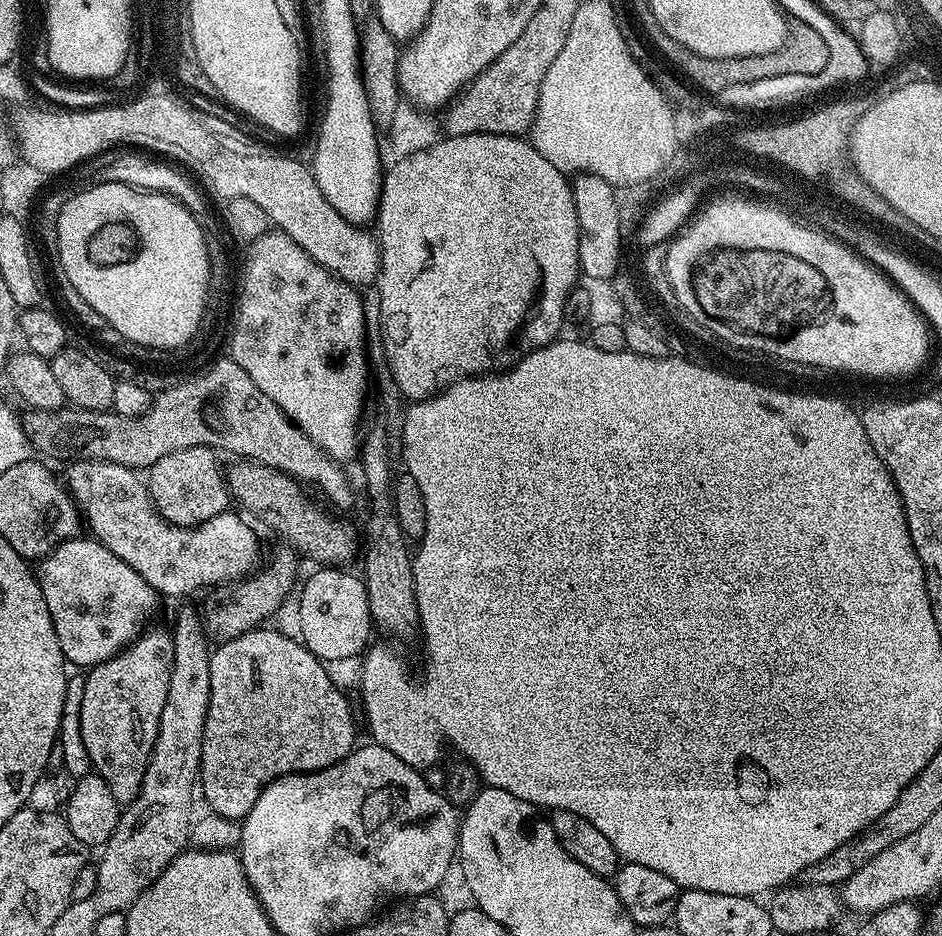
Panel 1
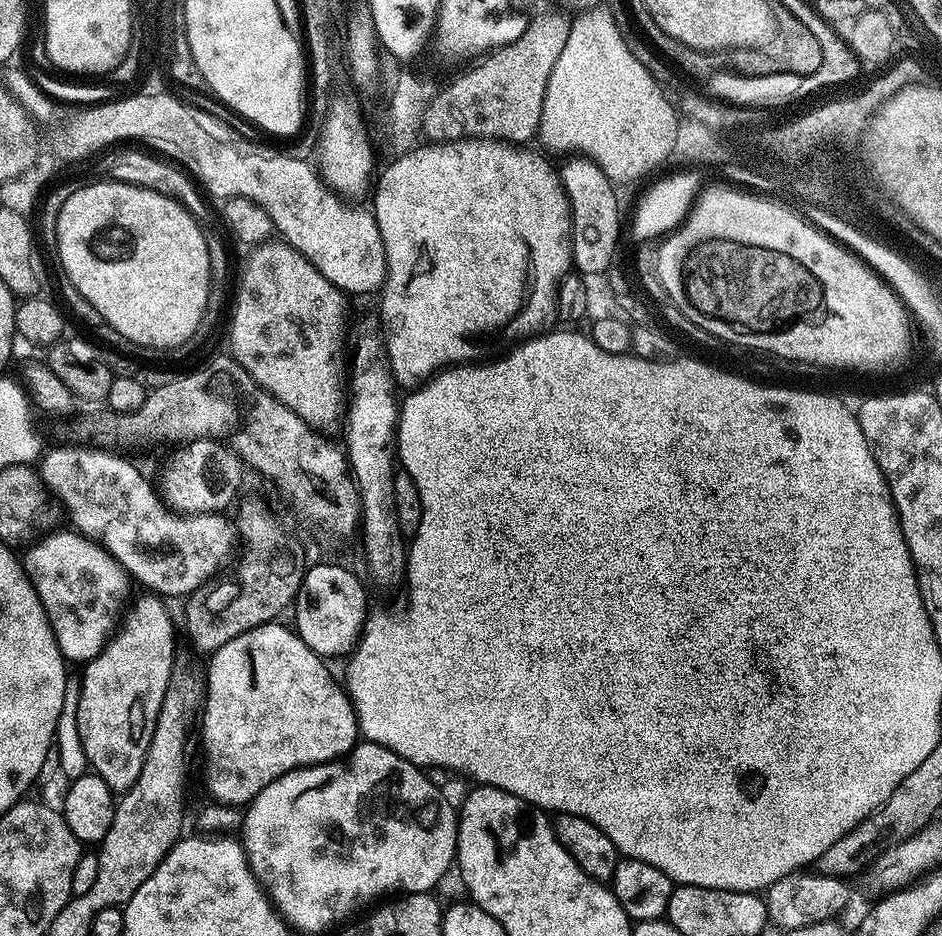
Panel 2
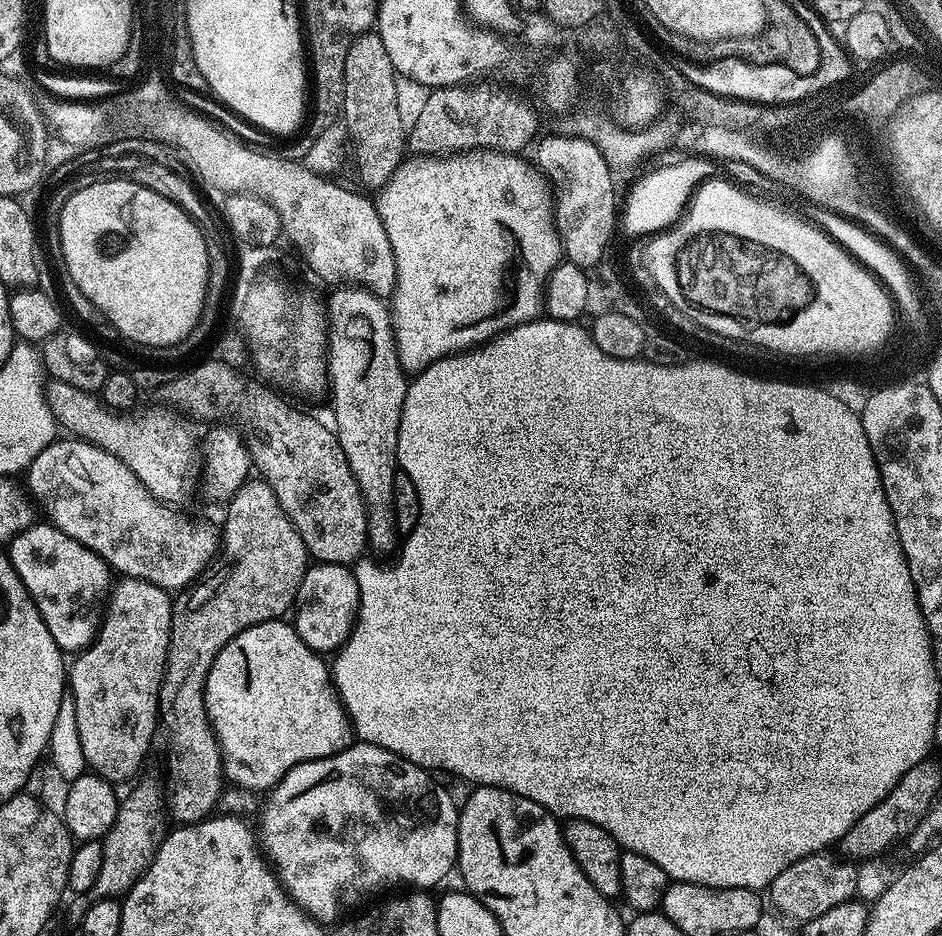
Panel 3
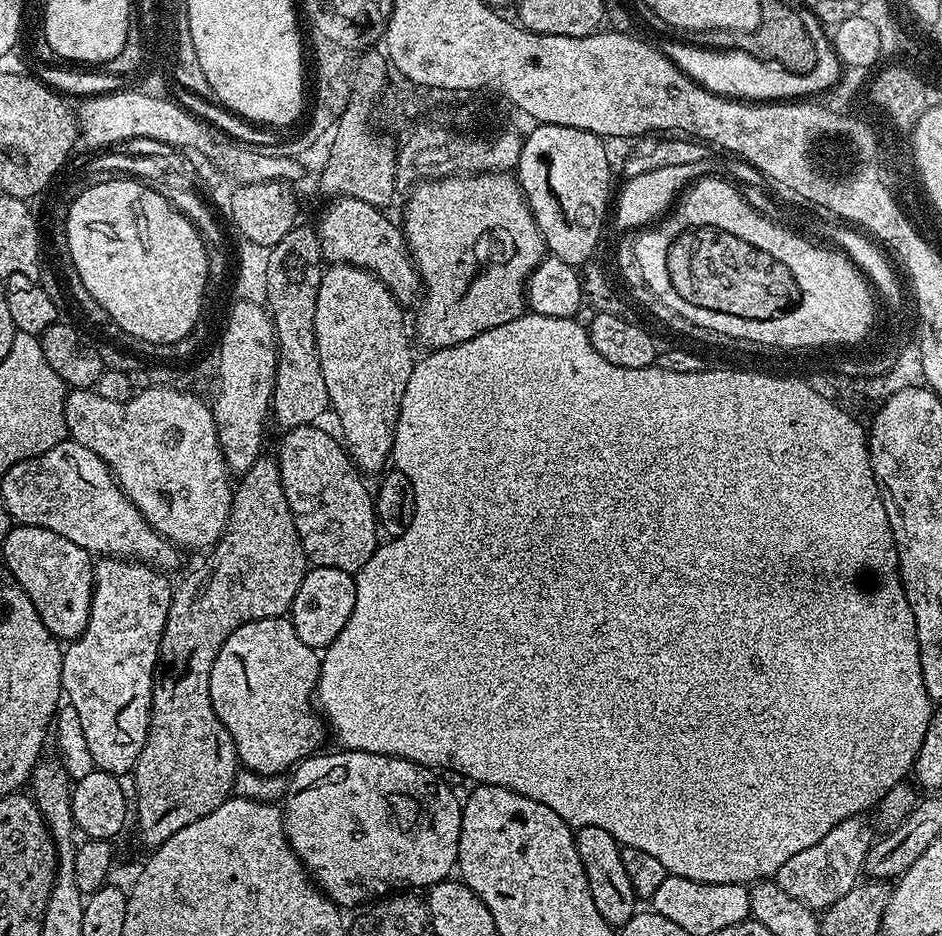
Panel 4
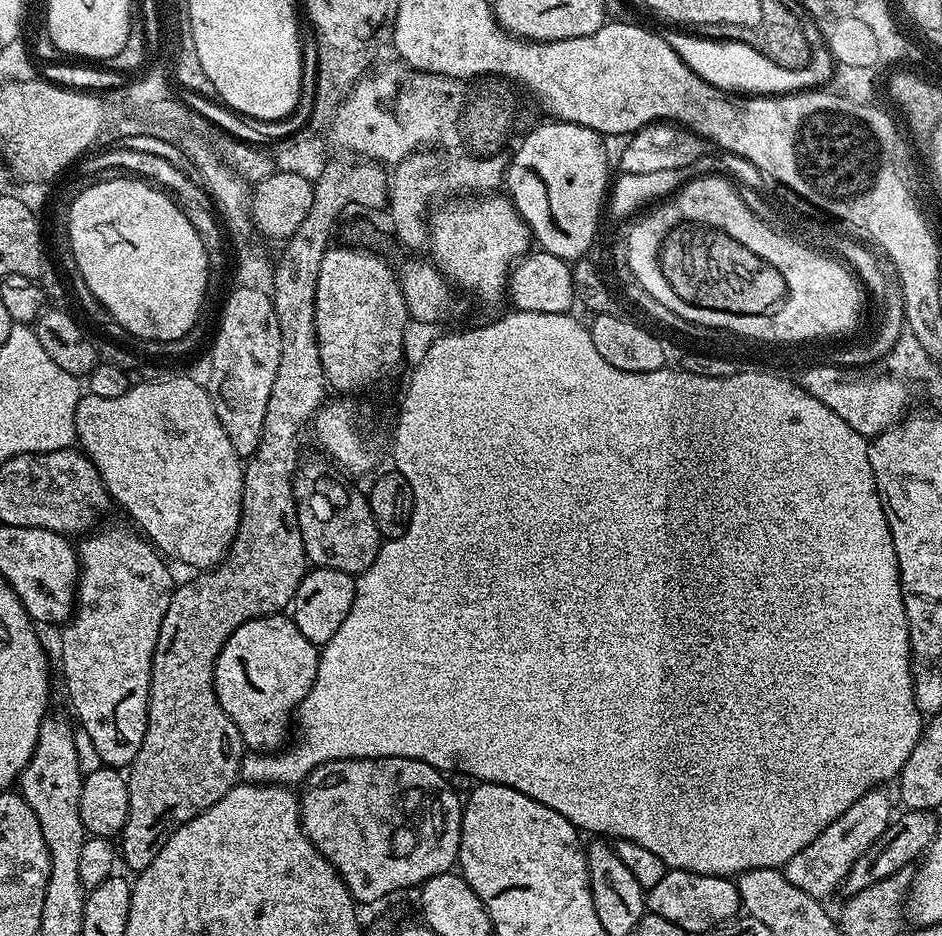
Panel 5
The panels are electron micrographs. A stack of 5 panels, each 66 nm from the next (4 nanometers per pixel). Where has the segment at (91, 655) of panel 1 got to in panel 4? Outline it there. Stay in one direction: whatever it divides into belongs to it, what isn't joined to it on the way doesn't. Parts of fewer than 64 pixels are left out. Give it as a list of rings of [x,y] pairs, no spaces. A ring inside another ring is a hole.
[[[22,524],[13,526],[2,542],[4,556],[2,562],[8,568],[8,573],[20,583],[22,590],[34,602],[34,610],[38,610],[38,618],[50,630],[50,634],[61,642],[76,640],[86,630],[86,622],[90,618],[92,605],[92,583],[96,581],[94,571],[94,556],[82,546],[74,546],[70,538],[62,538],[62,534],[54,534],[54,530],[40,528],[37,524]]]

